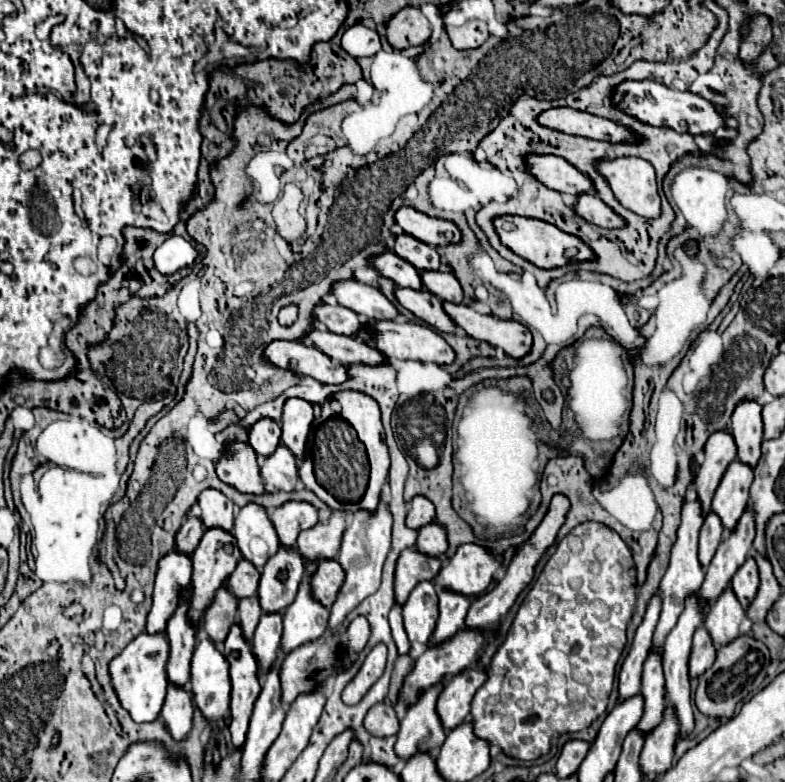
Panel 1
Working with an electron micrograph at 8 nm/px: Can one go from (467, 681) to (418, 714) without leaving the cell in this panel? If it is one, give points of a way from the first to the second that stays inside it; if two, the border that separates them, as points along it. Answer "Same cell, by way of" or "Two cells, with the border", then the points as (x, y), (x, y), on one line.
Two cells, with the border (445, 682), (445, 687), (442, 688), (442, 693), (437, 699), (436, 712), (438, 713), (438, 718), (442, 721), (442, 728), (445, 728), (448, 734)

